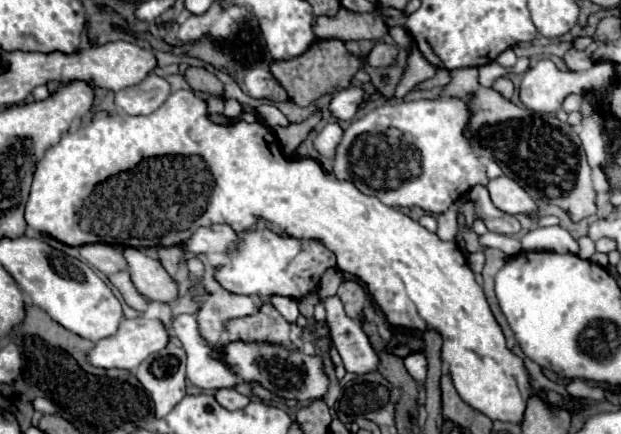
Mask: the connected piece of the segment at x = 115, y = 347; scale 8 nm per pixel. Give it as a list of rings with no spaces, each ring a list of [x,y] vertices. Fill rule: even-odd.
[[[135,318],[135,320],[123,320],[117,334],[113,338],[105,338],[93,346],[89,352],[89,362],[93,366],[101,368],[123,368],[123,370],[135,370],[149,354],[163,350],[169,344],[171,336],[167,334],[167,328],[161,320],[149,320],[149,318]]]

